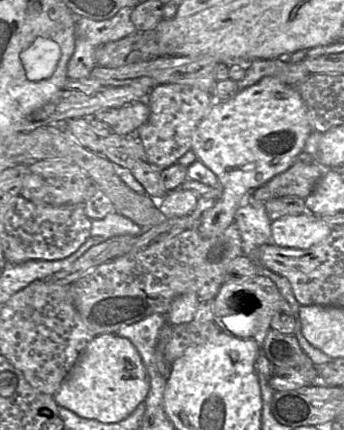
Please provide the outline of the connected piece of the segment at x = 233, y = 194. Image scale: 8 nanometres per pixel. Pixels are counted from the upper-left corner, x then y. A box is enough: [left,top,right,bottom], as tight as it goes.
[191,76,312,237]

